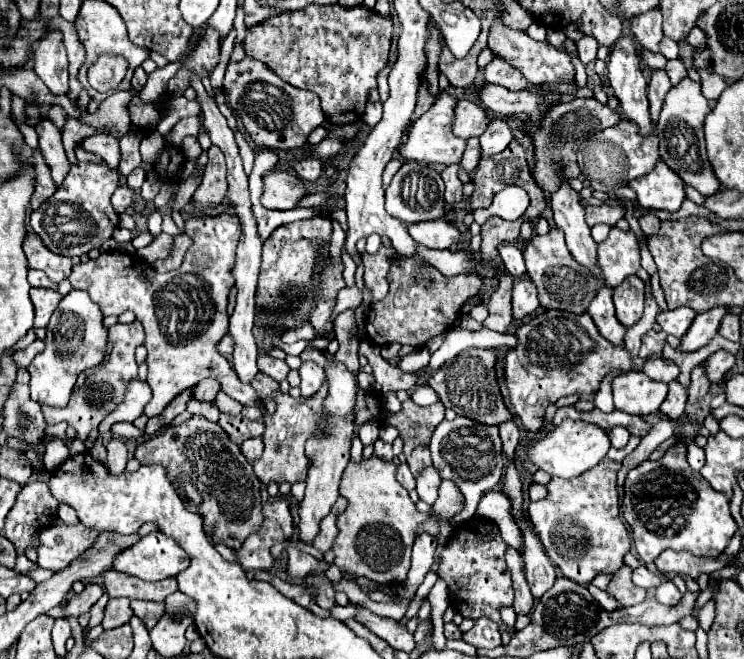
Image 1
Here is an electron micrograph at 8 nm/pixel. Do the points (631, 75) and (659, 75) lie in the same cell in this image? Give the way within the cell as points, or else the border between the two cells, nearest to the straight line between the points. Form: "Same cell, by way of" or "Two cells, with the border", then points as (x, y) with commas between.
Two cells, with the border (647, 76), (647, 96), (649, 99), (650, 106), (649, 110), (651, 120), (655, 123)

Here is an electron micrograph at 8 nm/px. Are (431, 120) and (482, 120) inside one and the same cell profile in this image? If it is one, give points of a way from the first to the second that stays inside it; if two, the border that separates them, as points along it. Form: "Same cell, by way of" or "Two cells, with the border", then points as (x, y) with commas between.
Two cells, with the border (458, 99), (458, 102), (456, 103), (454, 109), (454, 118), (452, 119), (452, 131), (456, 137), (462, 138), (466, 141)

